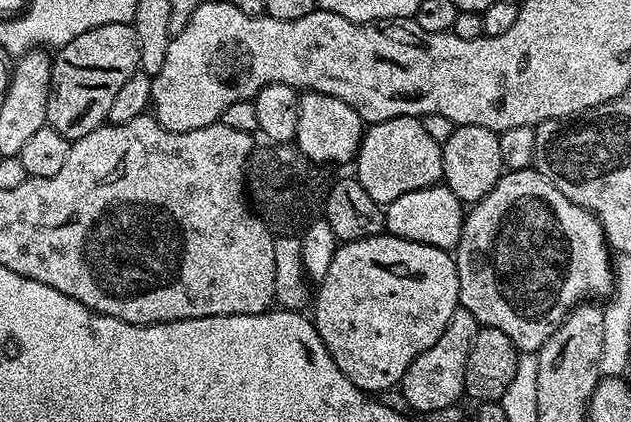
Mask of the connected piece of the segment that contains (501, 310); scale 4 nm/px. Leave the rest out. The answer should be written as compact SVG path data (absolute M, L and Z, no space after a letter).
M534 168L504 172L503 176L499 178L499 182L493 187L493 191L489 191L489 195L485 195L480 201L474 202L463 219L461 239L453 250L459 276L460 306L475 316L479 320L480 326L505 331L505 335L509 335L509 339L513 339L516 349L520 351L539 350L542 344L557 331L559 325L566 320L568 313L588 296L586 293L596 293L597 296L606 298L612 292L613 257L611 261L607 249L609 250L609 242L603 234L603 226L599 224L598 217L590 210L582 209L565 195L561 195L561 191L557 191L557 187L553 187L553 183L549 183L546 177L535 172Z

